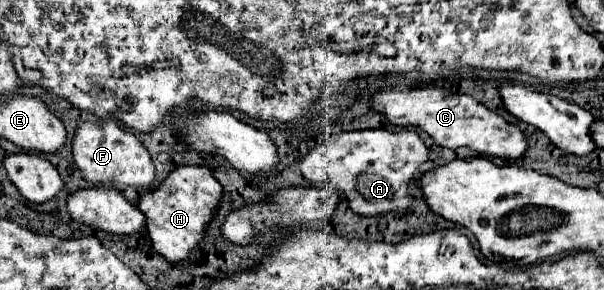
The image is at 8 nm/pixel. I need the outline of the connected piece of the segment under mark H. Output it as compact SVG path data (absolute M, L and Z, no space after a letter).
M181 165L173 169L157 189L143 193L139 197L137 209L145 215L145 225L153 249L169 261L187 261L189 253L199 247L207 223L213 219L213 213L221 199L221 191L223 187L207 167Z

